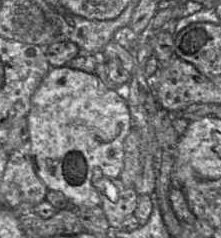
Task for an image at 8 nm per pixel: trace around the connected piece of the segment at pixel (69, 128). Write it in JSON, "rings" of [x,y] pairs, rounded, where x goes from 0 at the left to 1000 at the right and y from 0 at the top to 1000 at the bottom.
{"rings":[[[299,277],[231,282],[140,408],[122,504],[149,706],[213,794],[281,811],[321,870],[457,866],[416,739],[430,710],[452,710],[484,748],[534,748],[543,735],[561,664],[557,601],[597,534],[570,420],[525,374],[489,374],[430,307]]]}

